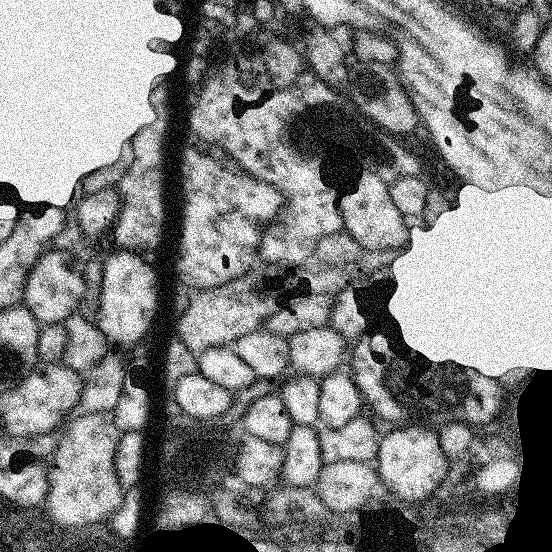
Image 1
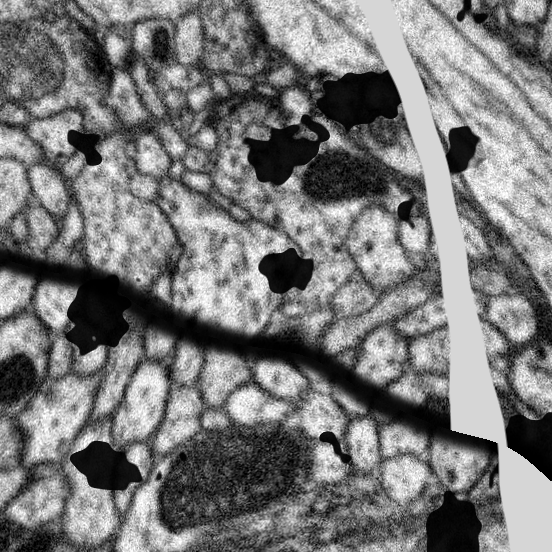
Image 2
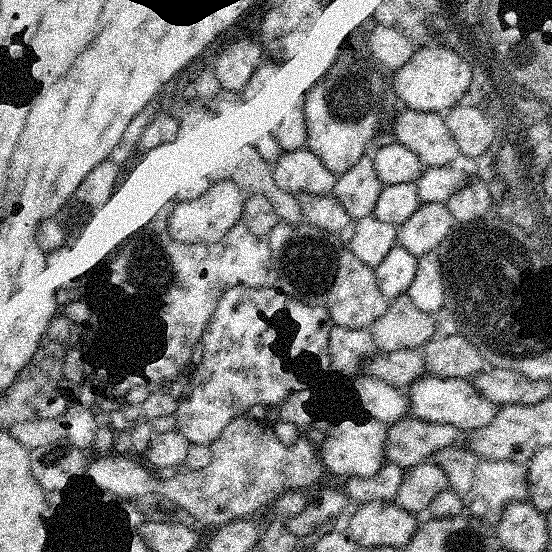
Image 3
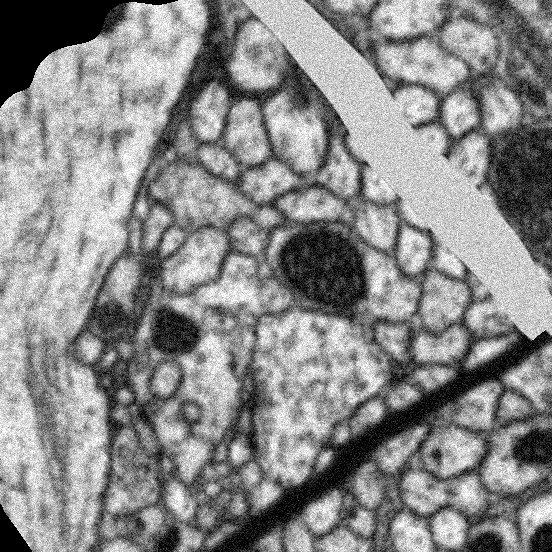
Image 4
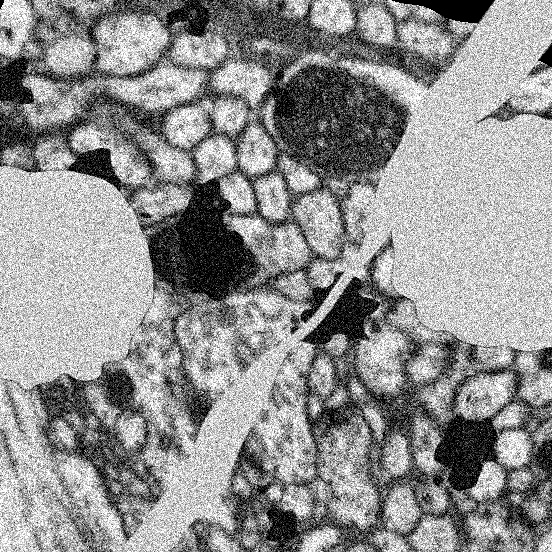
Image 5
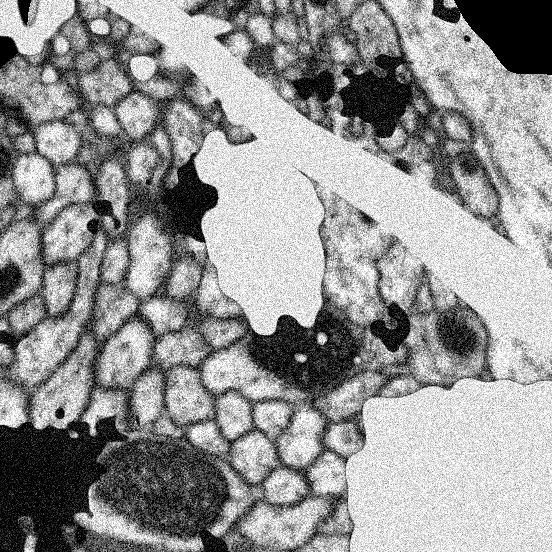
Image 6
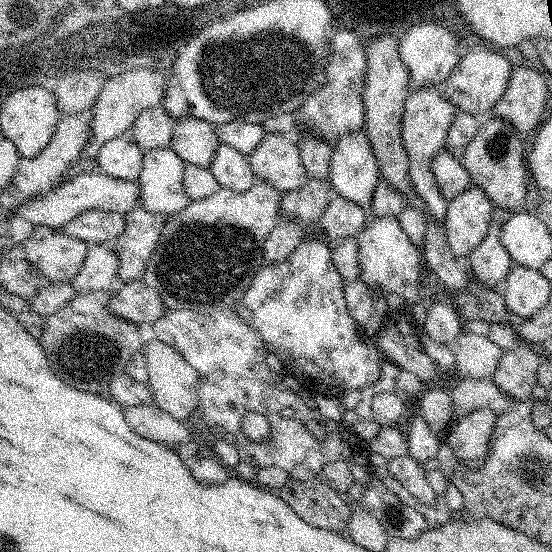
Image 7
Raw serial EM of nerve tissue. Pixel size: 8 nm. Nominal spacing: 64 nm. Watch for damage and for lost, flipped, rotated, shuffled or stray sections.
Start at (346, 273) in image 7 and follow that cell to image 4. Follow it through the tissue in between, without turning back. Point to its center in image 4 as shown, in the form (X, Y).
(401, 399)

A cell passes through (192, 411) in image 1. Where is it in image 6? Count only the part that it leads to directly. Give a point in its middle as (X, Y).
(205, 435)

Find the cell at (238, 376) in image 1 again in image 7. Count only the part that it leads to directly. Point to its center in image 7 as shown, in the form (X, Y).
(231, 169)

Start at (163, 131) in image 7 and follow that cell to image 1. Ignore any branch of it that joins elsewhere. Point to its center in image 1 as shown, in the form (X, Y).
(303, 456)

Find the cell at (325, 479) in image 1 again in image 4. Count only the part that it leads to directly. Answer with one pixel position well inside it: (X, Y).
(475, 42)

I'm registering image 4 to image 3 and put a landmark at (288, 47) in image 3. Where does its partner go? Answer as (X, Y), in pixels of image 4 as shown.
(252, 79)

